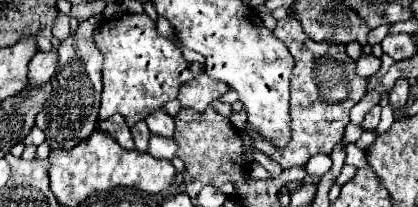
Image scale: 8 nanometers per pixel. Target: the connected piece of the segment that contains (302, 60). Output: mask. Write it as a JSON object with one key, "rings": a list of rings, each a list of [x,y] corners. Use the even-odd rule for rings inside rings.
{"rings":[[[284,18],[278,20],[278,26],[274,30],[276,38],[286,44],[290,54],[294,56],[294,70],[290,74],[290,116],[292,116],[292,142],[286,148],[274,148],[274,144],[266,144],[258,132],[252,130],[256,148],[260,148],[264,154],[272,156],[282,168],[292,168],[292,166],[306,166],[306,162],[314,154],[330,154],[334,144],[344,136],[346,124],[348,124],[348,112],[350,108],[366,94],[368,78],[362,78],[356,74],[356,62],[346,54],[346,48],[342,44],[332,44],[332,42],[314,42],[310,40],[298,20],[294,18]],[[334,74],[350,74],[350,96],[344,102],[328,104],[322,100],[322,86],[336,84]]]}

